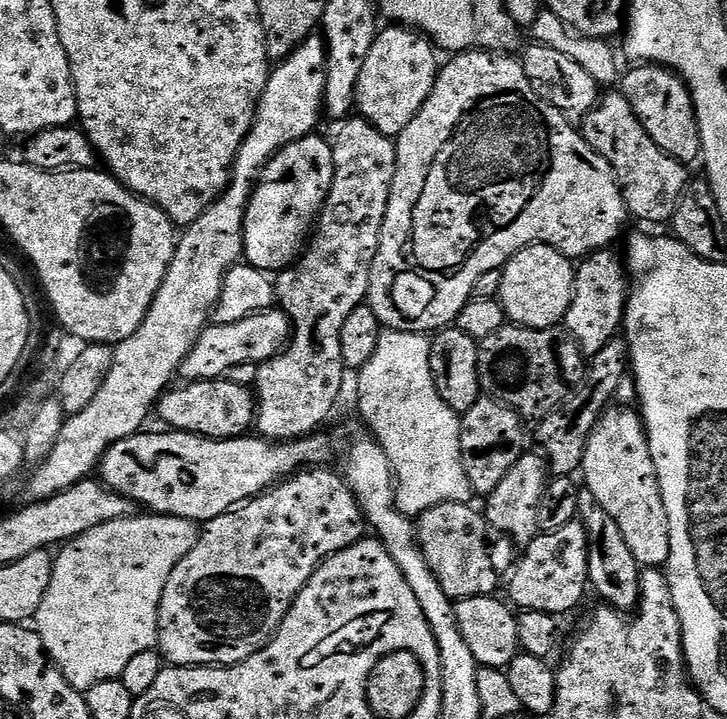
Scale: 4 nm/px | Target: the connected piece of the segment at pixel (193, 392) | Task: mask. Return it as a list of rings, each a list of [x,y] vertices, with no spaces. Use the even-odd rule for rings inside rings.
[[[221,378],[219,380],[194,380],[191,382],[181,383],[181,385],[181,388],[176,388],[177,386],[169,387],[168,391],[165,392],[158,401],[158,416],[160,412],[161,418],[168,423],[165,425],[167,425],[169,429],[175,430],[177,432],[192,432],[195,434],[195,436],[205,436],[207,440],[235,440],[245,435],[245,433],[247,433],[249,429],[253,427],[254,417],[256,415],[256,398],[251,387],[235,384],[235,382],[227,378]]]

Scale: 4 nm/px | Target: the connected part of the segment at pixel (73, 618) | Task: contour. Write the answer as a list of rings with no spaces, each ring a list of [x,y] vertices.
[[[137,514],[122,518],[118,522],[106,522],[102,526],[94,526],[94,530],[86,530],[86,534],[82,534],[78,538],[68,541],[67,544],[63,545],[55,553],[52,562],[50,586],[42,598],[42,606],[38,606],[38,610],[36,611],[34,630],[42,638],[42,646],[47,650],[49,656],[52,657],[53,665],[63,674],[66,682],[70,682],[70,686],[74,686],[79,692],[88,692],[90,686],[98,686],[98,682],[118,680],[126,670],[126,665],[137,654],[151,652],[157,647],[160,638],[160,603],[162,602],[162,590],[166,586],[170,574],[174,574],[174,566],[178,566],[178,562],[182,562],[182,558],[186,558],[186,554],[190,554],[190,550],[194,550],[196,539],[200,537],[201,529],[198,527],[197,521],[178,518],[177,516],[161,516],[159,514],[144,515],[148,516]]]

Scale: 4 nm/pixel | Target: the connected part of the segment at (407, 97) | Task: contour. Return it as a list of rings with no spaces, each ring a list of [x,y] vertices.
[[[403,26],[384,27],[377,31],[374,46],[370,46],[370,54],[366,54],[356,87],[355,111],[370,122],[374,130],[395,138],[414,122],[418,110],[422,110],[426,98],[430,98],[438,75],[438,52],[422,32]]]

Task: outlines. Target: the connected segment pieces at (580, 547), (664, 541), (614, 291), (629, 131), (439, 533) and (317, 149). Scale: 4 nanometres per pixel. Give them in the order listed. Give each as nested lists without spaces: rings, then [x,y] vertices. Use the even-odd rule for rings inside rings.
[[[573,522],[562,526],[562,530],[536,536],[534,542],[530,542],[516,560],[508,581],[507,599],[517,609],[525,612],[545,612],[557,618],[563,617],[563,612],[574,611],[579,606],[584,591],[587,593],[590,588],[588,539],[583,524]]]
[[[616,407],[605,411],[590,434],[582,465],[583,483],[602,502],[602,510],[618,522],[618,530],[622,530],[622,538],[626,538],[626,546],[630,546],[641,569],[663,569],[670,558],[670,522],[644,421],[639,411]]]
[[[612,250],[593,252],[579,261],[576,268],[574,298],[566,317],[568,333],[576,339],[581,352],[591,358],[606,346],[606,342],[617,339],[624,323],[624,312],[628,308],[630,276],[625,265]]]
[[[612,90],[609,96],[608,93],[601,95],[596,107],[583,117],[582,135],[590,147],[598,154],[602,154],[602,158],[606,158],[606,162],[610,162],[616,175],[616,181],[619,182],[624,195],[629,217],[636,219],[637,216],[638,219],[645,220],[648,224],[667,225],[671,221],[674,210],[678,210],[678,202],[682,198],[682,194],[688,189],[689,169],[670,154],[666,154],[666,150],[662,150],[662,146],[658,146],[654,142],[654,138],[650,138],[650,134],[646,134],[642,122],[638,122],[638,118],[634,114],[630,102],[626,102],[626,98],[619,90]]]
[[[440,503],[424,512],[416,524],[420,548],[427,565],[439,578],[442,590],[454,602],[466,597],[493,595],[500,582],[500,576],[492,567],[487,517],[475,508],[464,503]]]
[[[320,134],[290,142],[290,146],[276,152],[252,189],[244,219],[243,259],[269,274],[291,268],[309,243],[310,233],[320,218],[333,182],[332,145]]]

